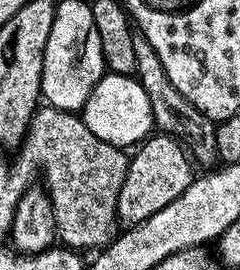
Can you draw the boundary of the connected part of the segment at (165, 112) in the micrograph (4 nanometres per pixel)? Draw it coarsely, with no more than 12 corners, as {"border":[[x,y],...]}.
{"border":[[134,33],[136,78],[154,127],[202,169],[218,163],[218,125],[167,77],[150,41]]}

